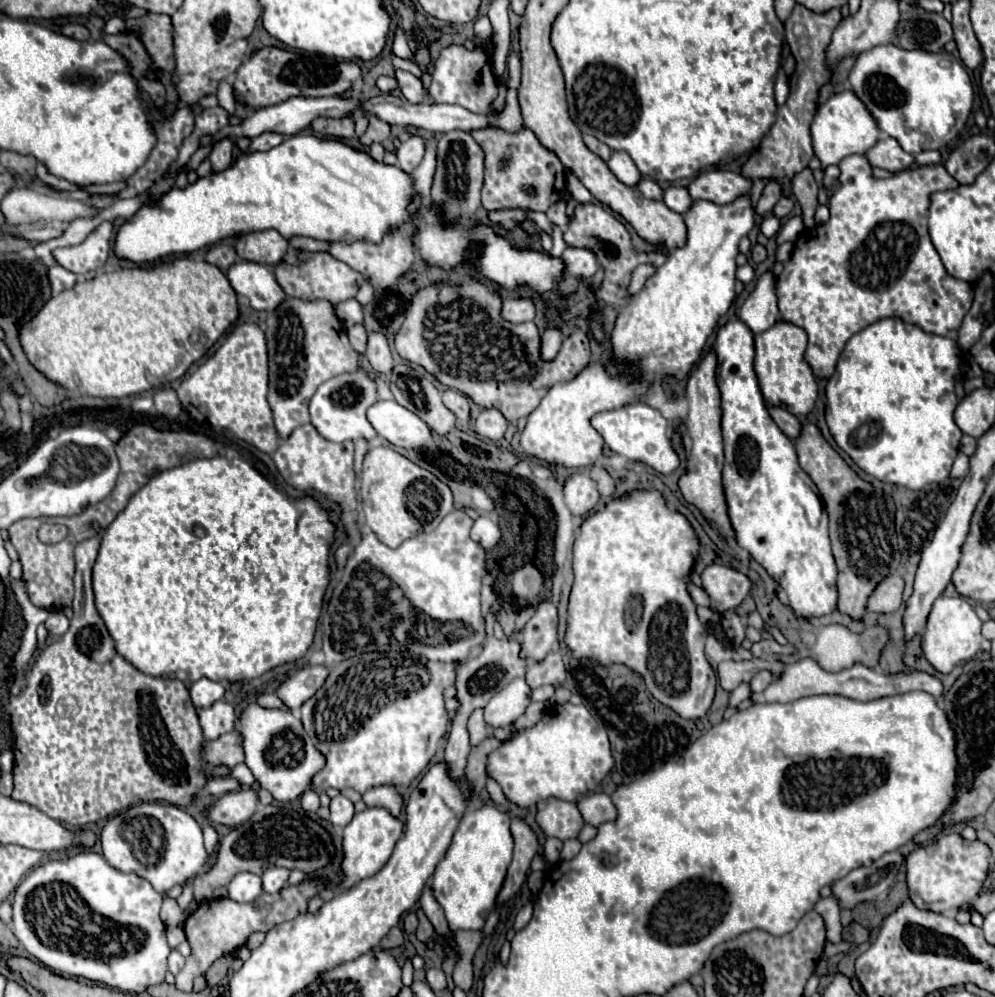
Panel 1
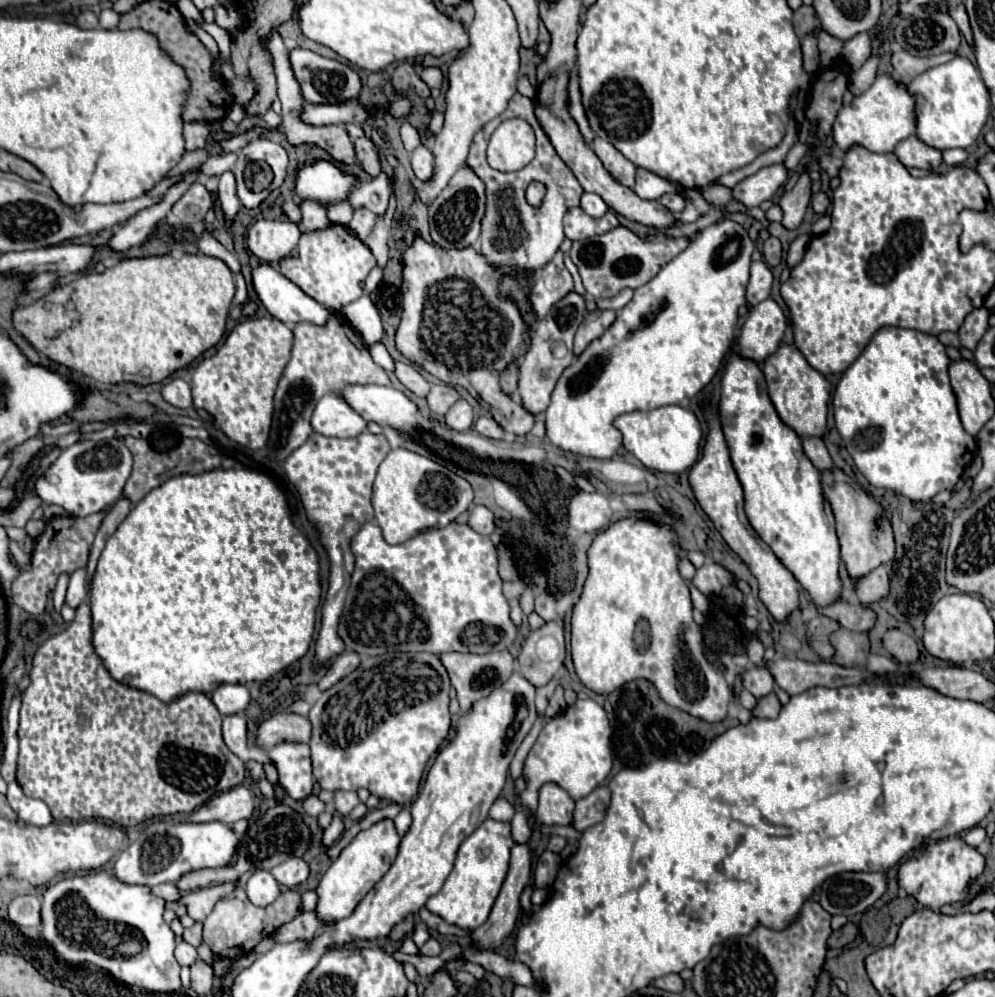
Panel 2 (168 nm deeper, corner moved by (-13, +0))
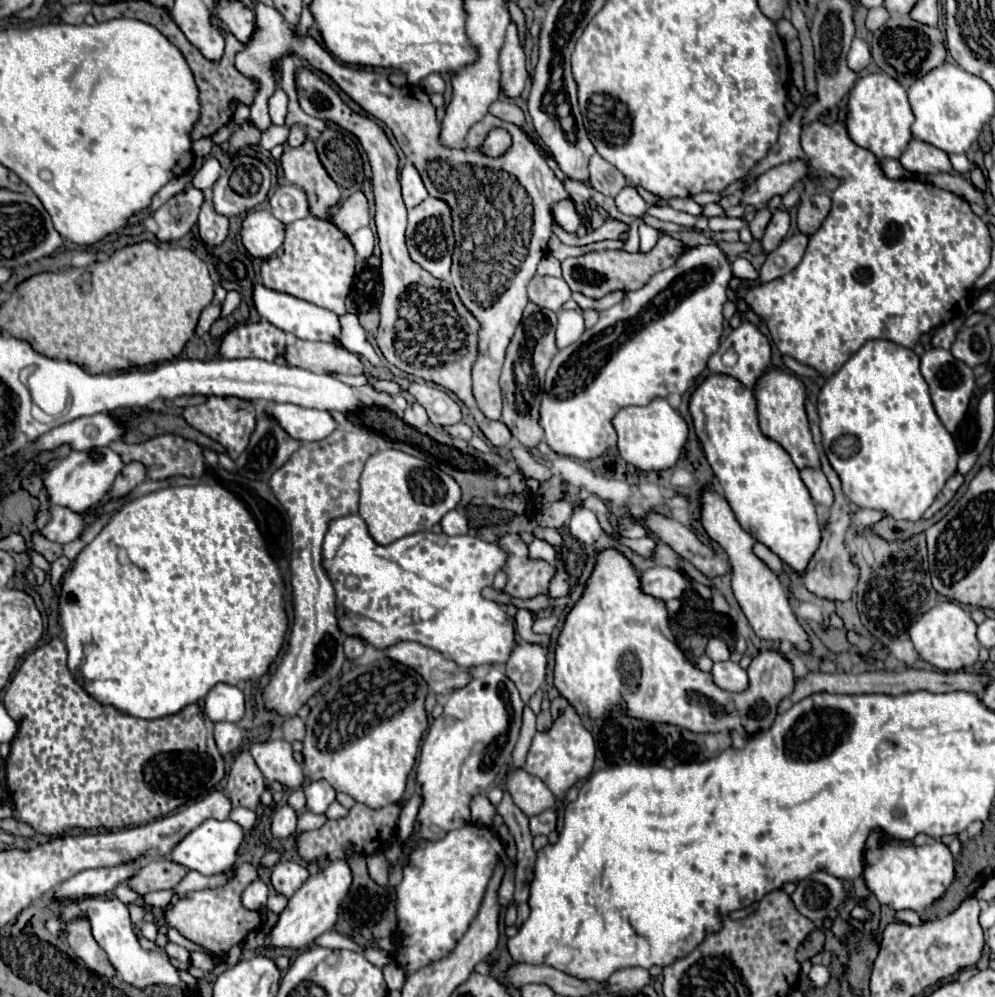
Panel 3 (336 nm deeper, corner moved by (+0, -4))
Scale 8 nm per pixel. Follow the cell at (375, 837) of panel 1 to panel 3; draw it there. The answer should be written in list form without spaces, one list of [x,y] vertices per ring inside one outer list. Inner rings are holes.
[[[336,859],[330,861],[322,871],[316,875],[310,875],[304,885],[290,897],[288,907],[280,913],[280,919],[270,935],[270,943],[274,947],[306,947],[322,933],[330,931],[338,921],[338,909],[340,903],[346,899],[348,891],[352,887],[352,871],[348,865],[348,859]]]

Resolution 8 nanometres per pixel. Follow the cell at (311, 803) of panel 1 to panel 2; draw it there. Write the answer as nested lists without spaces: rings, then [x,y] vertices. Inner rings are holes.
[[[309,795],[309,797],[303,799],[303,811],[305,811],[309,817],[317,817],[323,809],[325,809],[325,805],[323,805],[315,795]]]

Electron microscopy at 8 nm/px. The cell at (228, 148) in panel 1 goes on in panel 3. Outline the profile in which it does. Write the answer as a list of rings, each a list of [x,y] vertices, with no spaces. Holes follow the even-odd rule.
[[[204,201],[198,217],[198,237],[208,245],[220,245],[228,235],[228,217],[214,211],[212,201]]]

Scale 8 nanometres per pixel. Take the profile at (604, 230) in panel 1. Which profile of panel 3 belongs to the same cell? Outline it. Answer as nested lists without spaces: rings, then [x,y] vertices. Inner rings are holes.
[[[662,235],[658,243],[654,245],[654,249],[648,253],[642,253],[642,251],[628,253],[622,249],[604,249],[604,251],[592,251],[580,257],[568,257],[562,261],[562,275],[572,291],[578,291],[592,299],[600,299],[612,289],[634,291],[634,289],[644,287],[644,283],[648,283],[648,279],[656,271],[662,271],[664,267],[670,267],[672,263],[676,263],[682,249],[684,249],[684,243],[680,239]]]

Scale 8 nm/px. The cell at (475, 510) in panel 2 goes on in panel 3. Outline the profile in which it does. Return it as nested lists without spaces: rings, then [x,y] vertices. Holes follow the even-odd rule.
[[[456,509],[448,511],[448,515],[444,515],[440,525],[446,535],[466,535],[468,533],[468,519]]]

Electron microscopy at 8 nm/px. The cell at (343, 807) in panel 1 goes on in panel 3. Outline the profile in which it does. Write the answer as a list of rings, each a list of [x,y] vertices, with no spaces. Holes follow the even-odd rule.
[[[324,781],[308,783],[304,787],[304,793],[308,799],[308,811],[312,813],[326,813],[328,807],[336,801],[336,791],[332,789],[330,783],[324,783]]]

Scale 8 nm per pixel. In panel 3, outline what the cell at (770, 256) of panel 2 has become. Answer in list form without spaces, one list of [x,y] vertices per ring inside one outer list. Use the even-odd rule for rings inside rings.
[[[760,209],[758,213],[756,213],[756,217],[754,217],[754,221],[750,221],[750,231],[752,231],[752,237],[756,239],[756,241],[760,241],[762,239],[762,235],[764,235],[764,231],[768,225],[768,221],[770,221],[770,209]]]

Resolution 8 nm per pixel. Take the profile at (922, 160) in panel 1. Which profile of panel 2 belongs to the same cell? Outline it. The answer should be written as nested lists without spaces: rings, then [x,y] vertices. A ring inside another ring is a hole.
[[[947,149],[947,151],[943,151],[943,161],[947,165],[961,165],[965,159],[967,159],[965,149]]]

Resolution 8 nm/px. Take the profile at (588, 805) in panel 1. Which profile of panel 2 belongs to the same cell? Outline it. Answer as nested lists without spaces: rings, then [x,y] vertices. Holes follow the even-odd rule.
[[[605,785],[593,789],[587,797],[579,799],[575,803],[575,811],[573,811],[573,823],[571,827],[575,827],[577,831],[583,831],[591,825],[597,825],[603,821],[603,811],[609,807],[609,789]]]

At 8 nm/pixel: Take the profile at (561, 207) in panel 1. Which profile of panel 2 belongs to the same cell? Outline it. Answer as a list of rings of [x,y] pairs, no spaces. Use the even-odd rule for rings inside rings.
[[[575,207],[575,209],[569,209],[565,213],[563,225],[565,225],[565,235],[571,241],[577,241],[577,239],[603,235],[605,231],[611,231],[613,227],[619,227],[619,221],[611,211],[601,219],[591,219],[589,215],[583,213],[583,209]]]

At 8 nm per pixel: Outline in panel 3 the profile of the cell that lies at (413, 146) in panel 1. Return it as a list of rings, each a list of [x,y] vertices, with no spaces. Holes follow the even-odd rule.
[[[408,161],[400,173],[400,185],[402,185],[402,197],[406,207],[416,207],[418,203],[422,203],[428,197],[428,191],[422,183],[420,173],[416,171],[416,167]]]

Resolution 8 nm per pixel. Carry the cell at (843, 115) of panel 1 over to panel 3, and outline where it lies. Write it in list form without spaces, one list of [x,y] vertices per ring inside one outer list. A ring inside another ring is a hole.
[[[884,73],[864,75],[858,79],[858,83],[848,95],[846,123],[844,123],[848,137],[856,145],[872,151],[878,159],[900,157],[900,153],[906,149],[908,141],[912,139],[910,131],[912,123],[914,123],[914,113],[906,99],[906,89],[890,75]]]

